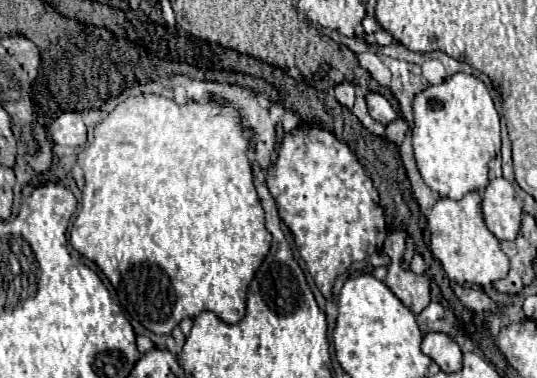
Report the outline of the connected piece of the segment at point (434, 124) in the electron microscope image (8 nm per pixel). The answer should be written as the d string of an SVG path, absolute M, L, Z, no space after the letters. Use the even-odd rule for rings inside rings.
M456 72L444 82L418 92L412 108L412 146L422 180L440 196L452 200L486 188L488 162L500 152L500 118L484 82L472 74ZM432 102L440 102L440 106Z

